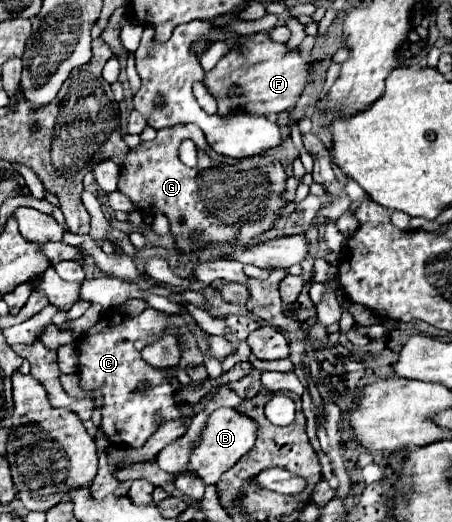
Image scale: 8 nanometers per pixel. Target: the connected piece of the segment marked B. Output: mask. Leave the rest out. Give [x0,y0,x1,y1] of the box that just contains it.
[187,408,257,484]

